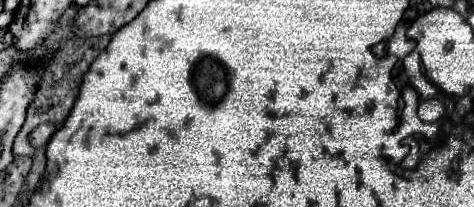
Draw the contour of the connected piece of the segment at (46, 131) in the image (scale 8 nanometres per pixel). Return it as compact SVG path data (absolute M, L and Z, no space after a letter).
M42 123L42 125L38 125L38 127L32 131L32 135L30 135L30 143L32 143L34 147L44 147L44 145L50 141L50 137L54 135L56 129L58 129L58 127L56 127L54 123Z

